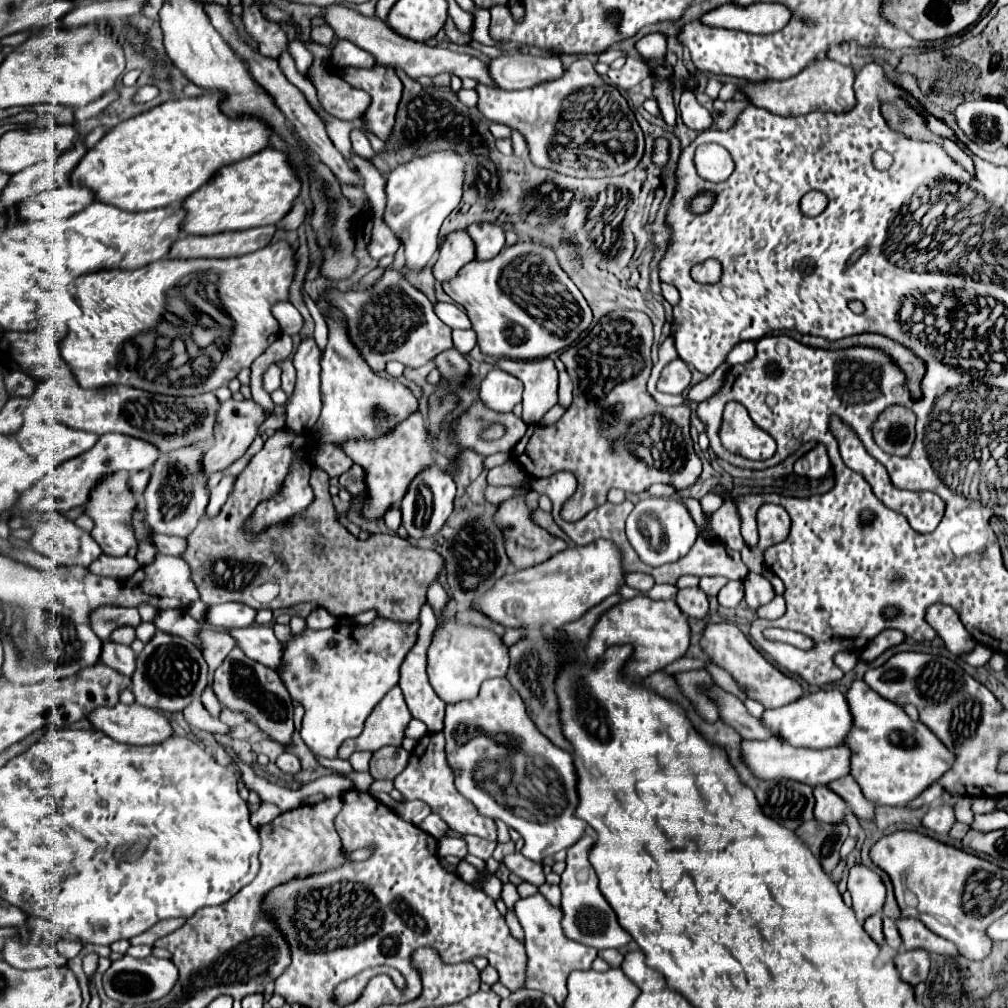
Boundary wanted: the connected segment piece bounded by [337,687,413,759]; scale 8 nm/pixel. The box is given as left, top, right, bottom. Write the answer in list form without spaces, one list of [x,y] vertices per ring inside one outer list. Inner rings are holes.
[[[393,687],[367,717],[363,733],[339,747],[339,759],[349,759],[355,751],[379,751],[387,745],[399,747],[405,739],[405,729],[411,719],[413,717],[407,711],[399,687]]]

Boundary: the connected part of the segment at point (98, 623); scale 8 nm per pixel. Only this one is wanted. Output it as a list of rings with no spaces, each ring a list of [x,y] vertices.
[[[101,605],[89,615],[89,625],[97,633],[101,641],[105,641],[111,631],[119,625],[133,625],[141,623],[139,611],[135,607],[119,607],[119,605]]]

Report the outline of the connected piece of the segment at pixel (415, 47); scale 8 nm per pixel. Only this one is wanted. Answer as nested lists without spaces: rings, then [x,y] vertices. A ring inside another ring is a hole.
[[[343,5],[321,7],[321,17],[337,33],[337,39],[347,39],[347,41],[355,43],[357,47],[369,51],[379,65],[391,67],[391,69],[403,69],[413,79],[423,77],[423,75],[433,77],[433,75],[447,71],[447,73],[457,75],[461,79],[471,77],[471,79],[475,79],[483,85],[497,87],[491,73],[489,73],[489,65],[483,63],[481,59],[477,59],[473,55],[459,55],[459,53],[453,53],[453,51],[443,49],[443,47],[431,47],[427,43],[419,43],[419,41],[411,41],[407,37],[401,37],[379,17],[365,17],[365,15],[357,13],[355,9],[349,9],[349,7],[343,7]]]

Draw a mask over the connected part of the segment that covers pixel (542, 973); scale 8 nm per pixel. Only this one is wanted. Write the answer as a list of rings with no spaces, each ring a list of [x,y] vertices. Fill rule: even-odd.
[[[541,893],[527,899],[519,899],[515,903],[515,913],[525,931],[525,947],[527,947],[527,957],[529,957],[525,987],[549,993],[561,1005],[563,999],[567,997],[565,983],[567,983],[569,973],[575,969],[583,969],[583,971],[591,969],[591,963],[597,957],[597,949],[569,939],[561,927],[563,911],[559,907],[551,907],[551,903],[547,903],[547,899],[543,899]]]

